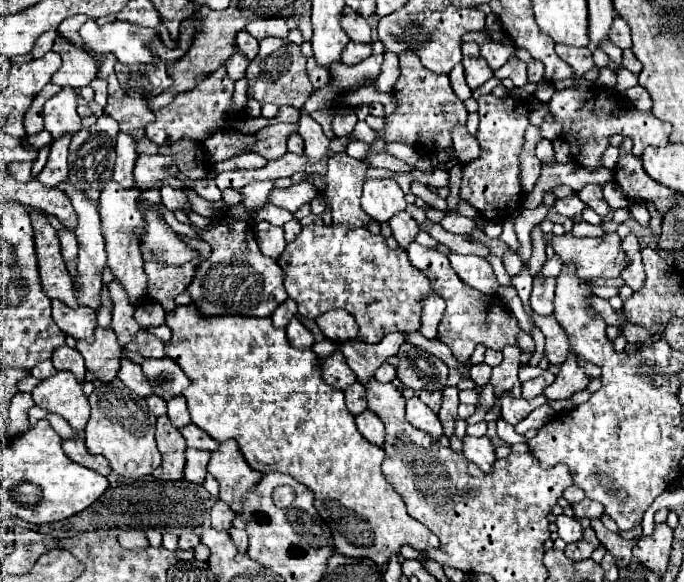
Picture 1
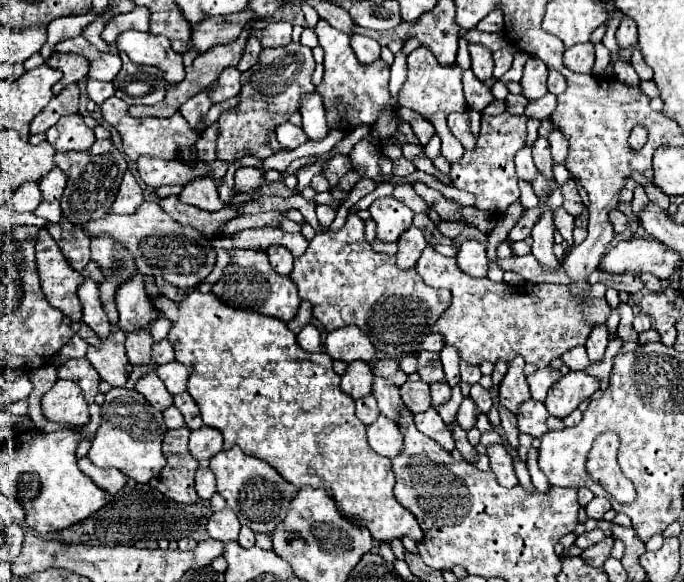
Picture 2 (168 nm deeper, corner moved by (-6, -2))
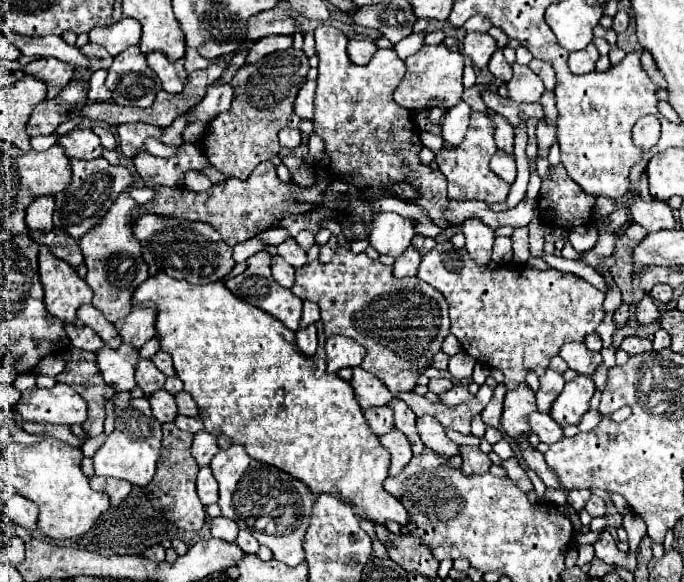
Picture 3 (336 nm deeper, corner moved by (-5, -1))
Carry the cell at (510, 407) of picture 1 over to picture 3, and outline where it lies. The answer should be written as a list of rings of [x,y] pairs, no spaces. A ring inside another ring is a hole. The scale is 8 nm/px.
[[[531,412],[529,426],[531,426],[531,432],[537,434],[539,440],[545,444],[553,444],[563,436],[561,426],[549,414],[543,414],[543,412]]]

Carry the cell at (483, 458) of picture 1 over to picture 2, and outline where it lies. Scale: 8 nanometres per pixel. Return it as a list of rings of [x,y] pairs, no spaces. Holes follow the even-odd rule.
[[[492,445],[488,447],[488,459],[492,465],[492,473],[496,475],[498,483],[502,487],[516,487],[518,485],[518,477],[514,473],[514,461],[512,455],[506,451],[504,445]]]

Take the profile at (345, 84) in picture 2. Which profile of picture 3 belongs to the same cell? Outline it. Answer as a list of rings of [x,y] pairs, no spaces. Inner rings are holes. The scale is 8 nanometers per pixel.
[[[319,26],[315,30],[315,42],[317,42],[317,56],[319,56],[319,76],[317,76],[317,96],[315,96],[315,118],[313,126],[315,132],[325,142],[325,160],[321,160],[313,170],[317,176],[317,184],[311,188],[301,188],[297,184],[283,184],[279,178],[275,178],[275,166],[271,162],[259,164],[247,180],[239,178],[227,178],[223,186],[213,186],[211,192],[205,196],[205,192],[195,194],[187,188],[155,188],[157,196],[141,206],[137,210],[137,216],[145,212],[157,212],[161,216],[175,216],[185,220],[199,220],[209,226],[213,226],[227,244],[235,246],[235,242],[245,242],[259,232],[267,228],[287,228],[289,236],[297,236],[299,230],[311,230],[313,234],[319,230],[319,222],[323,218],[341,220],[345,216],[353,218],[353,228],[345,230],[345,236],[351,240],[355,236],[367,238],[369,230],[361,222],[357,214],[347,210],[347,204],[343,204],[341,194],[349,194],[355,198],[361,198],[369,202],[369,198],[377,196],[395,196],[401,200],[415,200],[415,204],[425,206],[429,218],[433,218],[435,224],[447,226],[447,220],[443,216],[443,208],[447,206],[447,178],[439,170],[431,170],[429,166],[423,166],[419,162],[419,150],[421,140],[417,126],[413,122],[411,112],[407,114],[405,108],[399,108],[393,100],[393,92],[399,86],[399,82],[405,76],[405,62],[399,60],[395,50],[381,50],[373,56],[373,60],[367,66],[357,66],[347,56],[347,36],[333,28],[333,26]]]

